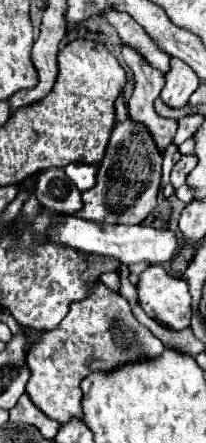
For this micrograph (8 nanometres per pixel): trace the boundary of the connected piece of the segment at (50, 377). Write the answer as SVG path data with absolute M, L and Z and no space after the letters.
M100 281L92 283L88 289L88 297L72 303L62 325L56 329L36 331L24 327L28 333L36 333L36 339L26 351L26 363L30 367L26 393L40 411L58 423L66 423L70 417L82 419L80 381L88 373L96 369L110 371L128 361L154 357L164 349L164 343L134 319L128 301L120 293Z

